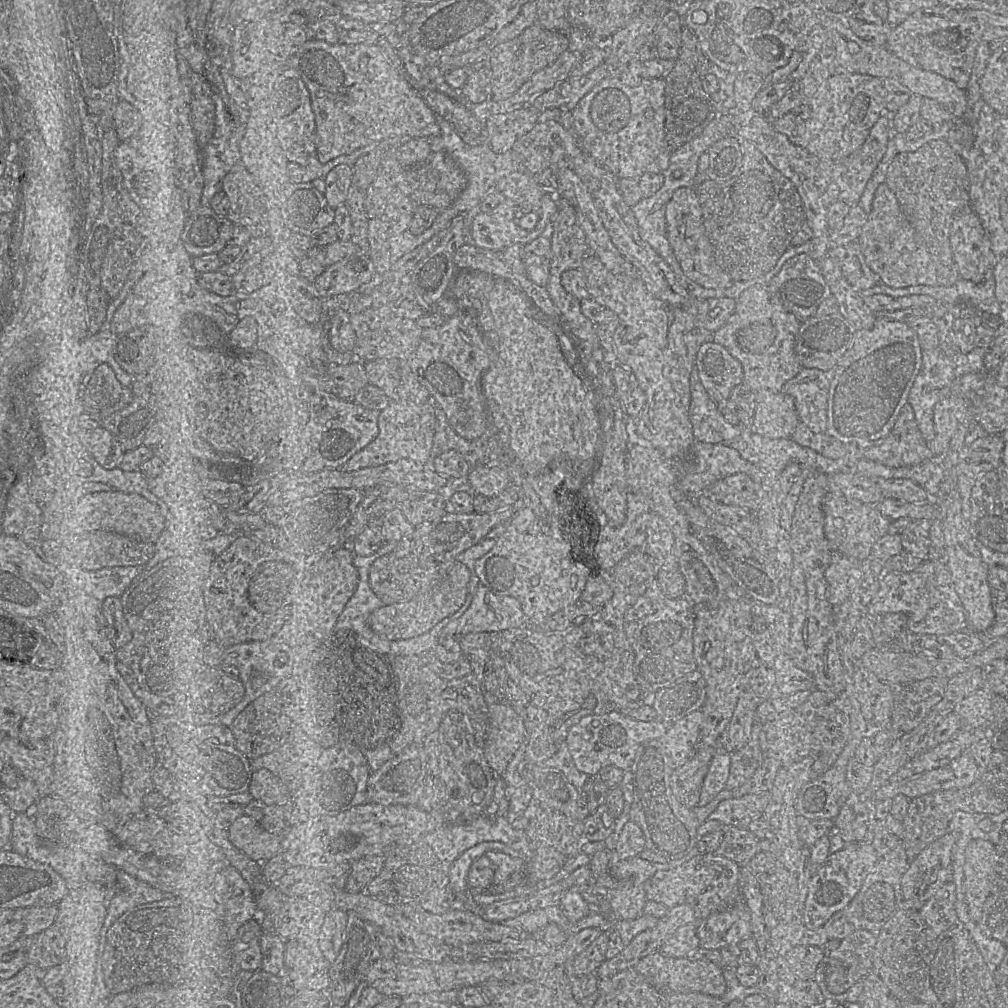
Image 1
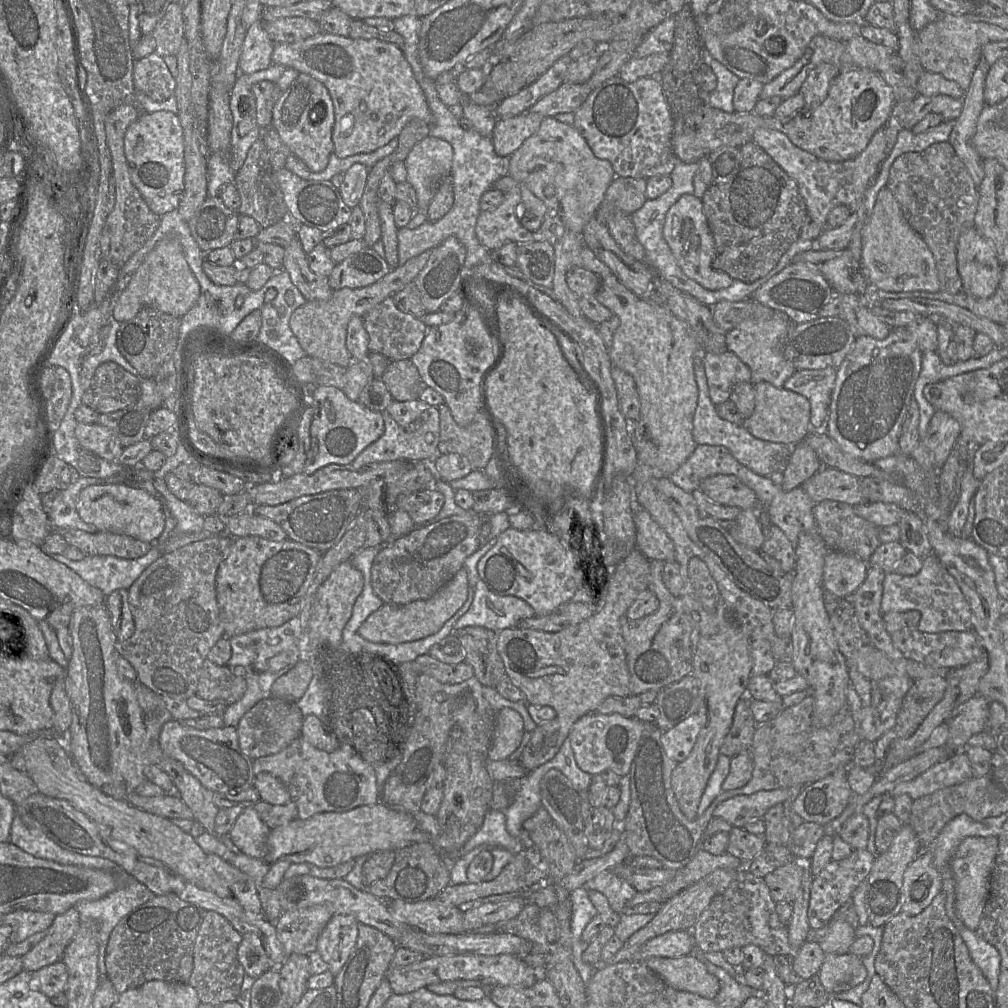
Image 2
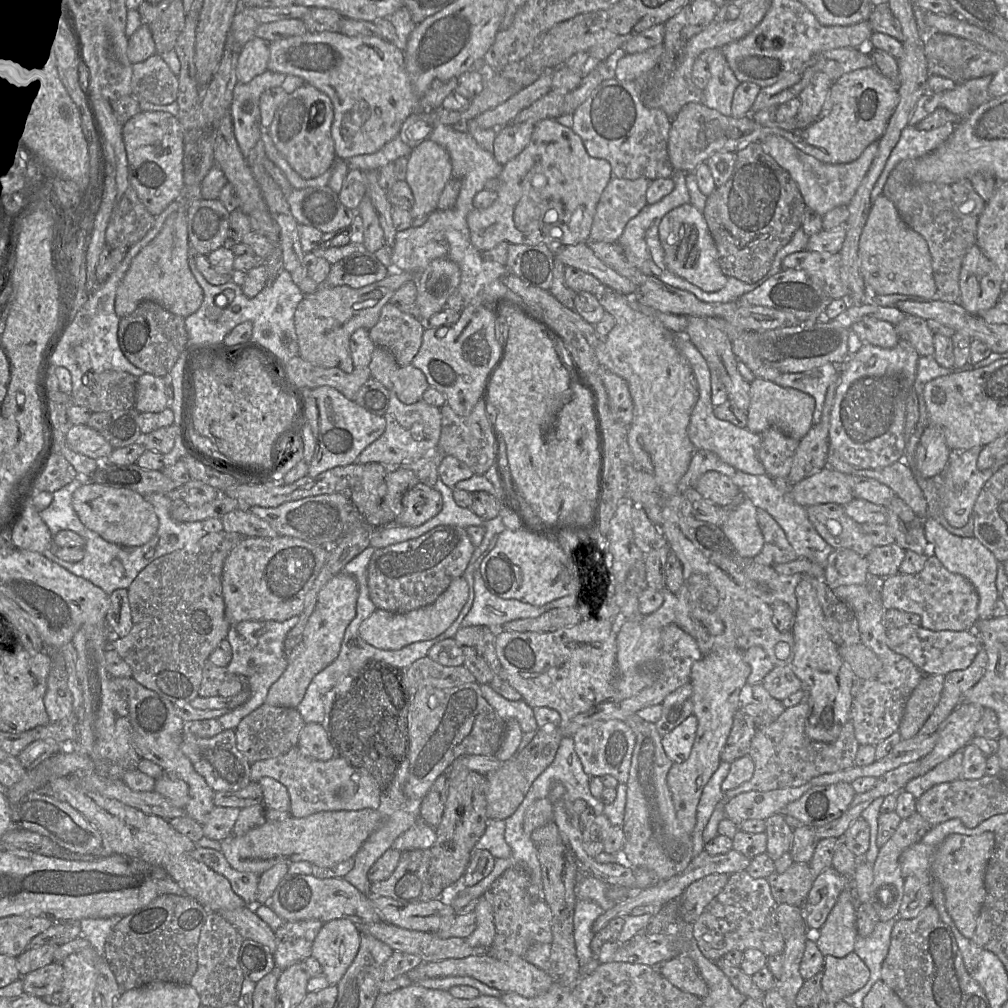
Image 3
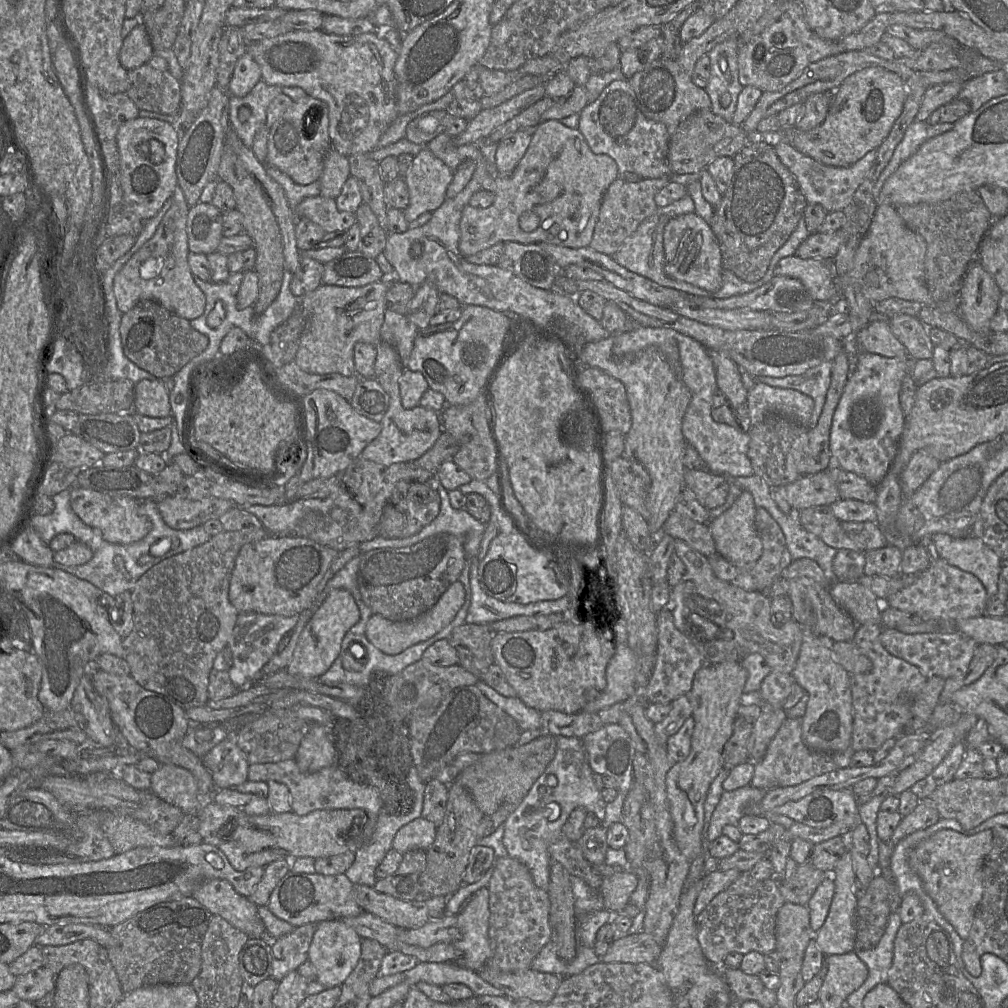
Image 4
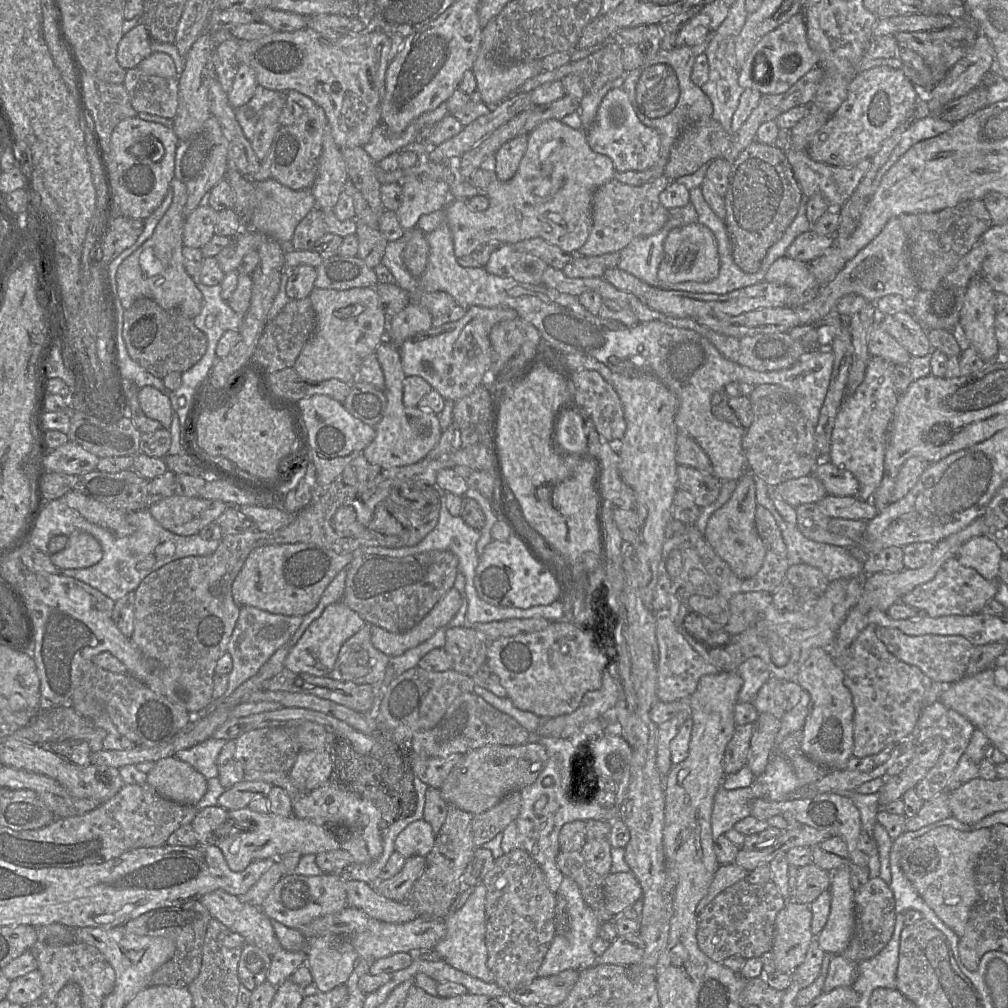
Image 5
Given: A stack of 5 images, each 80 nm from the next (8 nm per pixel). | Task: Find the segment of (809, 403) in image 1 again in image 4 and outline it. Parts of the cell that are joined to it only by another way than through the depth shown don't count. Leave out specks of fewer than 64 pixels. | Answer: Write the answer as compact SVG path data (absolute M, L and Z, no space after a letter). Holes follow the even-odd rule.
M824 361L808 369L803 374L784 377L760 376L756 381L773 387L788 388L800 391L810 396L814 401L814 408L808 429L815 426L825 403L828 387L831 380L832 362Z

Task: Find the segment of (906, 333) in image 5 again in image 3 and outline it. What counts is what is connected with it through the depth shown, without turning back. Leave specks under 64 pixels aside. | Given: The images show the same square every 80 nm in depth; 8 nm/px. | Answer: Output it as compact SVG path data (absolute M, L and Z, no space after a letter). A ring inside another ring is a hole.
M906 315L894 327L899 337L907 340L920 356L934 355L934 333L925 319Z

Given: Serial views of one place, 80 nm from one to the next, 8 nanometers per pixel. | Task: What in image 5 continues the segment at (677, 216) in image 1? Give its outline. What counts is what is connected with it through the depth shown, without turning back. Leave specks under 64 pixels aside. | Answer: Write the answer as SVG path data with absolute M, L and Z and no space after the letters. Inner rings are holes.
M700 222L671 229L663 247L664 257L658 270L658 278L663 285L688 281L709 282L718 276L720 259L717 241L713 232Z

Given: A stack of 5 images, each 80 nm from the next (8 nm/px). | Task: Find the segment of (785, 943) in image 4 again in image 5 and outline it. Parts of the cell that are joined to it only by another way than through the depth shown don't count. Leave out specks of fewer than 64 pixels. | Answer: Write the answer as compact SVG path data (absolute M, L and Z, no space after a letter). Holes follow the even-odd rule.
M787 900L778 912L775 921L774 942L772 953L776 972L793 973L805 960L811 942L815 939L811 932L812 912L808 904Z

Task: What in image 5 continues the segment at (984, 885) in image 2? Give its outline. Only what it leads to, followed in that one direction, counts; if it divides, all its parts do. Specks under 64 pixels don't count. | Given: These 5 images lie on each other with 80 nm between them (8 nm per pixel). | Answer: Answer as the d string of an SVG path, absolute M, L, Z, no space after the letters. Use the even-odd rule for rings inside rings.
M941 826L908 842L900 852L906 878L936 915L961 939L978 899L976 865L990 840L990 828L970 832Z

